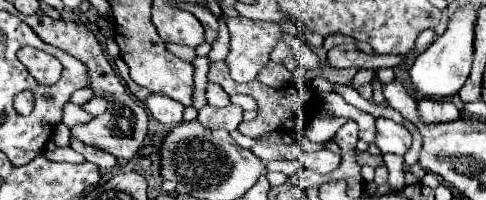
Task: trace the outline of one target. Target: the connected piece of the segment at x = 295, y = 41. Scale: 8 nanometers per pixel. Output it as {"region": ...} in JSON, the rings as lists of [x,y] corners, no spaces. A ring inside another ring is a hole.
{"region":[[[286,33],[286,39],[282,37],[282,41],[286,41],[286,43],[292,47],[292,53],[294,53],[294,57],[298,59],[298,63],[300,63],[302,67],[307,67],[315,71],[318,69],[320,60],[302,37],[300,37],[300,39],[298,39],[298,37],[290,37],[290,35]]]}

